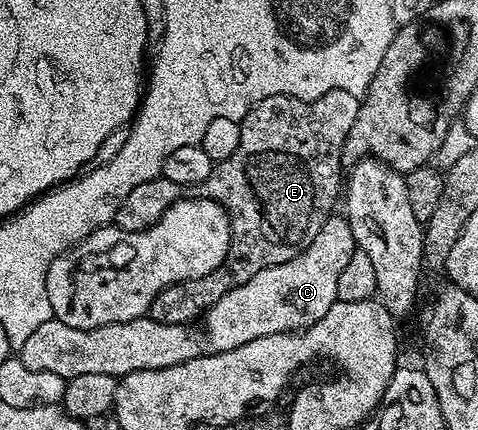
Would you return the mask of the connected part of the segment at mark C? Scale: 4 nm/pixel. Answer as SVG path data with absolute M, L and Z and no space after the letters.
M334 213L323 229L319 229L315 241L311 241L301 254L291 261L283 261L283 265L271 265L271 269L255 273L251 281L243 281L243 285L223 293L223 297L219 297L219 301L205 312L202 331L197 325L167 325L148 317L95 329L75 329L52 318L43 321L43 325L23 341L19 358L27 369L59 373L59 377L67 381L83 373L107 373L120 377L143 369L167 369L200 355L230 351L259 337L296 333L315 325L315 321L319 321L323 313L337 302L339 273L343 273L355 250L357 242L351 233L349 220L344 214Z

